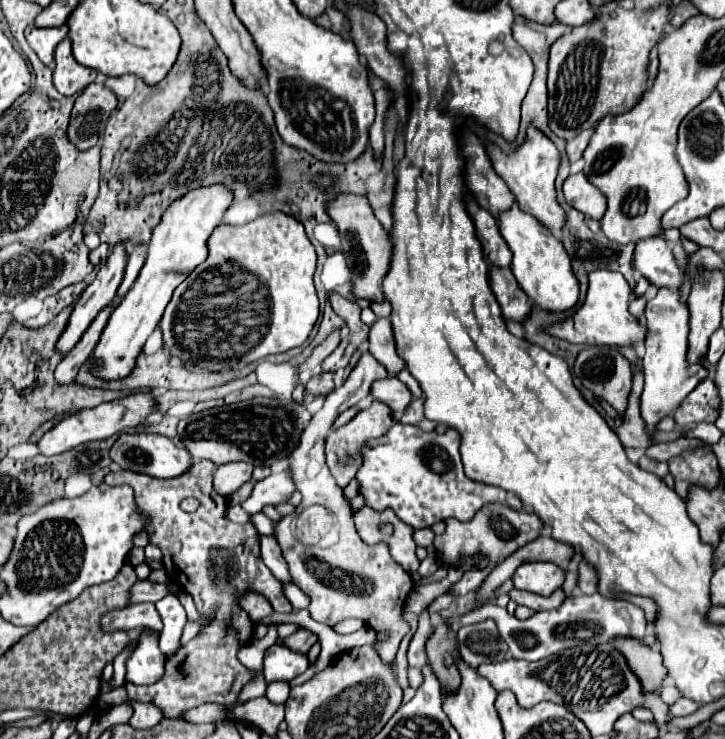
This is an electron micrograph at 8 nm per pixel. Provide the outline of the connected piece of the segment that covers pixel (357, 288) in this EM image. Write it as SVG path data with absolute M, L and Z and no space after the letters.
M339 193L333 197L327 207L327 215L339 229L341 237L341 253L345 255L351 271L353 271L353 289L351 293L355 297L363 297L369 301L383 301L383 291L381 291L381 279L385 277L389 269L389 255L391 255L391 245L387 231L383 225L377 221L373 215L369 201L361 195L351 195L351 193Z

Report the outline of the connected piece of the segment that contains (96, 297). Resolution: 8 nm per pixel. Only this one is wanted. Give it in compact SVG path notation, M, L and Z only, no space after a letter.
M119 241L111 247L111 253L105 265L99 269L95 281L81 293L81 299L71 313L69 325L59 339L57 347L61 353L69 353L75 347L75 343L81 339L85 329L91 325L93 317L97 317L97 313L113 301L123 281L125 265L127 265L127 247L125 241Z

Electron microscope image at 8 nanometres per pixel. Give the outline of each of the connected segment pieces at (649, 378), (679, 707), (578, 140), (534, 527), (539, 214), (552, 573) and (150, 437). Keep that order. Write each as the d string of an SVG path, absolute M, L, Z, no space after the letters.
M659 287L657 295L647 301L645 319L649 323L649 333L645 339L647 351L643 357L645 389L641 395L641 415L647 423L647 429L653 431L655 425L665 415L669 415L673 407L677 407L705 377L709 377L709 369L705 369L703 365L687 365L689 305L681 301L677 289Z
M681 697L677 699L673 705L669 705L669 717L683 717L683 715L691 715L697 709L697 703Z
M593 129L583 131L583 133L579 133L575 139L567 141L567 149L565 149L565 151L567 151L567 159L569 159L569 163L575 163L575 161L581 159L581 155L583 155L587 143L589 143L591 133L593 133Z
M485 505L485 509L477 511L477 515L471 521L449 519L445 523L447 523L445 533L435 537L437 557L443 567L457 567L463 559L473 555L483 555L491 563L501 561L509 557L513 551L517 551L521 545L537 539L539 531L543 529L543 523L537 515L513 511L507 505Z
M529 127L527 129L527 139L525 143L513 153L513 155L503 155L497 147L487 147L487 153L493 161L493 167L497 175L507 183L511 193L517 199L517 205L523 213L533 215L543 227L547 227L555 237L561 237L561 229L565 227L567 215L561 209L561 205L555 199L555 177L557 177L557 167L559 167L559 151L557 147L537 129Z
M547 561L537 563L525 563L513 573L515 589L531 591L537 595L551 595L555 589L559 589L565 581L565 571Z
M121 433L119 439L113 443L109 457L121 469L145 473L145 475L157 477L157 479L177 477L177 475L185 473L185 469L189 469L189 465L193 463L193 459L189 457L189 453L183 447L177 447L171 439L157 435L157 433Z

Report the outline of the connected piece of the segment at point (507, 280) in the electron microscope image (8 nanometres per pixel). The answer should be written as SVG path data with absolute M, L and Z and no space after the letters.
M493 267L489 273L489 281L491 281L491 289L501 305L503 317L523 323L529 317L533 303L529 301L529 297L525 297L525 293L517 285L517 281L513 281L511 269Z

